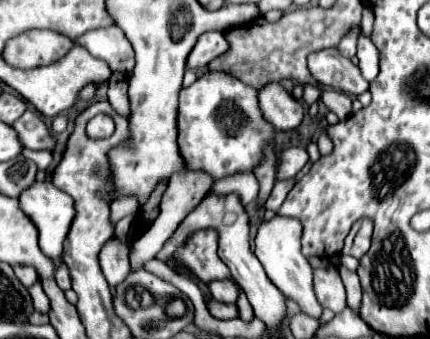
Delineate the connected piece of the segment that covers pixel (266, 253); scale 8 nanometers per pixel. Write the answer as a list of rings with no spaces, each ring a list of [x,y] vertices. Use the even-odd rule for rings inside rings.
[[[275,215],[271,221],[265,221],[259,227],[259,233],[255,237],[255,257],[263,265],[267,277],[273,281],[273,285],[285,297],[289,297],[291,301],[295,301],[301,313],[305,313],[305,315],[309,315],[313,319],[319,319],[323,307],[317,301],[315,291],[313,291],[313,275],[311,275],[311,269],[307,267],[307,259],[301,255],[301,251],[297,251],[297,249],[285,251],[285,229],[301,229],[301,223],[297,223],[297,219],[279,217],[279,215]],[[303,263],[305,263],[305,271],[303,271]]]

